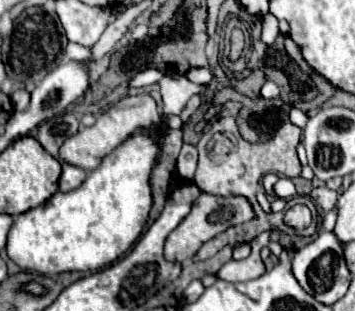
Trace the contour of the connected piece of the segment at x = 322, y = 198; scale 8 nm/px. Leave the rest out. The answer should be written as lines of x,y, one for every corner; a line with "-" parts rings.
316,187
312,189
310,197
324,209
324,211
330,211
334,205
336,205
336,199
338,199
338,193
328,189
328,187

